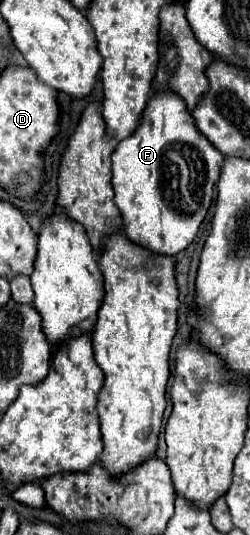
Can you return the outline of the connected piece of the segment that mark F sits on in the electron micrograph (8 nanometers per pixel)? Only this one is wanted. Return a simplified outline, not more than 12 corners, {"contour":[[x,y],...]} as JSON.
{"contour":[[174,92],[112,154],[122,234],[196,238],[224,156]]}

